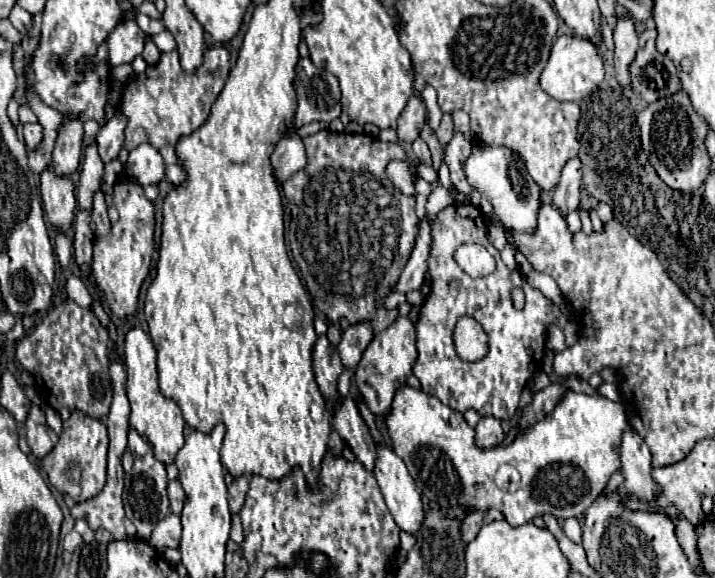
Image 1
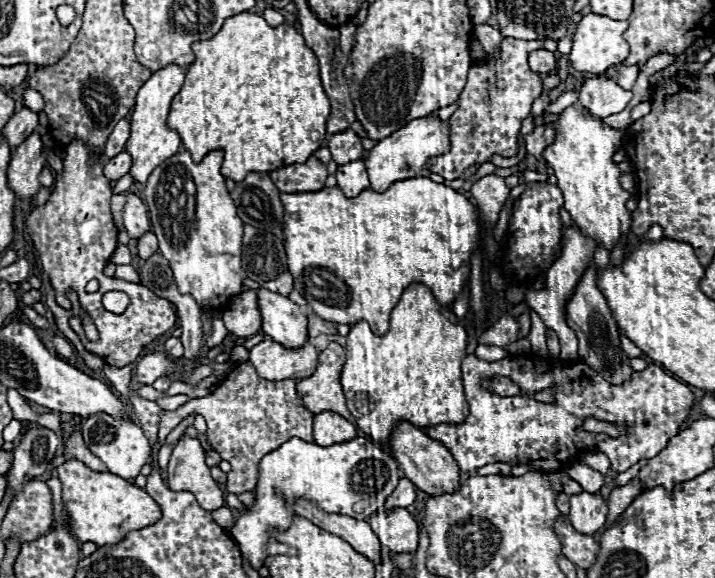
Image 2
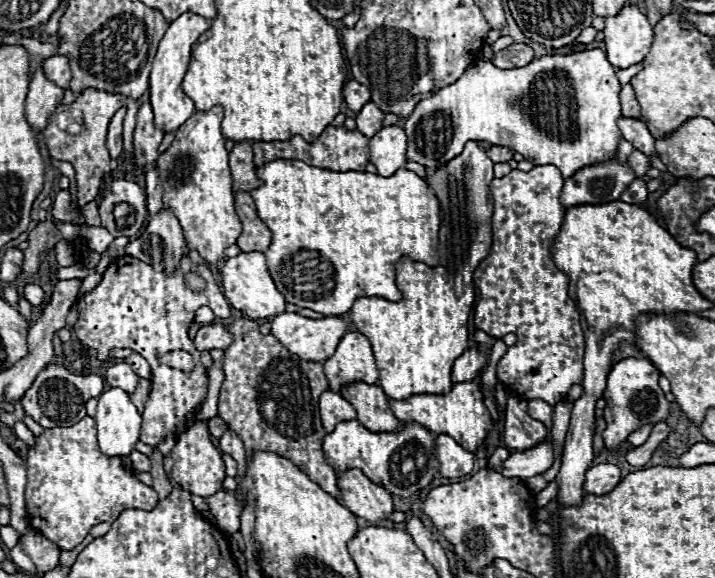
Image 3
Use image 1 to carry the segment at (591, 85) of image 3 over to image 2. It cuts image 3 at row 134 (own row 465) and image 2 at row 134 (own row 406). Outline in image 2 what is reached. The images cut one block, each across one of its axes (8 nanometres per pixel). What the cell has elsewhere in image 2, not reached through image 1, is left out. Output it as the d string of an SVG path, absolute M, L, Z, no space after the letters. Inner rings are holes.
M576 106L564 108L552 126L556 126L556 138L542 156L554 168L558 188L564 194L564 208L570 212L574 224L582 232L612 250L622 236L630 234L632 224L632 218L626 210L630 192L620 186L622 172L612 160L616 150L622 146L624 134ZM424 116L408 122L404 128L396 130L388 138L380 140L366 158L366 168L370 174L370 188L376 192L384 192L392 182L406 180L406 178L416 178L424 170L424 162L428 158L434 158L436 154L448 152L448 124L444 120Z

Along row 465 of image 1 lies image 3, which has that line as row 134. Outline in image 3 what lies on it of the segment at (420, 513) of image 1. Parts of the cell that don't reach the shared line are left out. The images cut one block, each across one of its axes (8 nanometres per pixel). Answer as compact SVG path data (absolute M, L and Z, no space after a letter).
M386 126L370 138L370 164L376 166L380 176L392 176L398 168L406 164L406 134L400 126Z

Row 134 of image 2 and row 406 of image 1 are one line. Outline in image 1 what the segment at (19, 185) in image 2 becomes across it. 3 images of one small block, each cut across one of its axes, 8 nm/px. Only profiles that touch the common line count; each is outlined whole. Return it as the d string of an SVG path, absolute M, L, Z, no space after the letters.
M36 404L30 406L30 412L24 420L24 430L26 430L28 446L32 448L36 458L44 458L54 448L54 444L58 440L54 430L46 424L44 412Z

